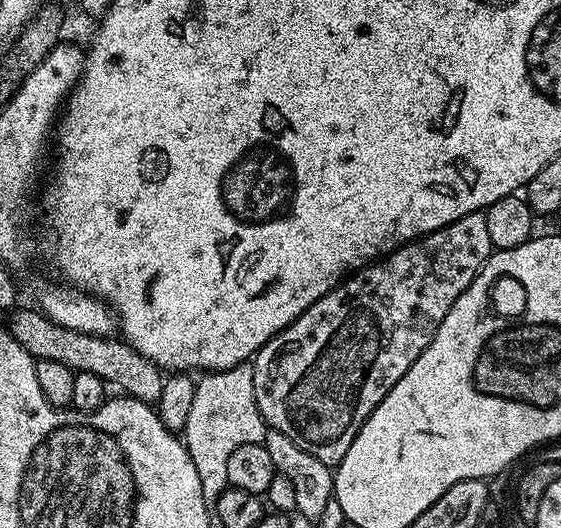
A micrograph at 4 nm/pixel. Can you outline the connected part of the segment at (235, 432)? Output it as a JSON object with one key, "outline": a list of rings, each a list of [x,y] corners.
{"outline":[[[242,364],[226,370],[205,372],[196,379],[195,400],[187,412],[183,441],[199,475],[206,503],[216,503],[217,497],[230,485],[227,480],[227,459],[243,444],[262,444],[267,427],[255,404],[255,376],[252,365]]]}

